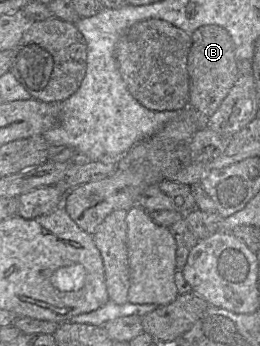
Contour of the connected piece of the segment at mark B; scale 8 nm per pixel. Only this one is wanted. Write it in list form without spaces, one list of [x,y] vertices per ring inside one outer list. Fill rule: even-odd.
[[[204,25],[191,35],[191,48],[187,60],[189,74],[189,106],[211,116],[239,78],[235,59],[235,45],[230,34],[221,26]]]

